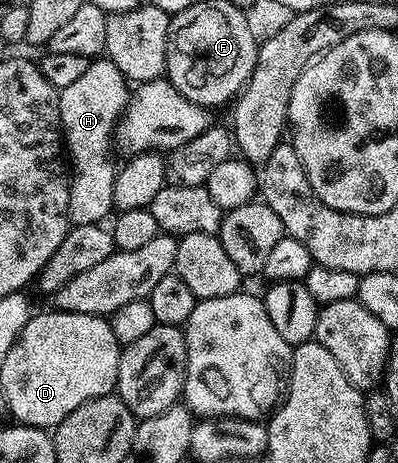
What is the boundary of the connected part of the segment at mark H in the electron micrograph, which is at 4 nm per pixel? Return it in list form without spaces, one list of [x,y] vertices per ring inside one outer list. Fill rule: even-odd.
[[[99,56],[88,61],[85,73],[74,84],[69,84],[69,88],[59,91],[59,124],[63,127],[63,140],[66,153],[69,155],[71,173],[69,216],[76,226],[85,224],[97,226],[106,223],[115,210],[113,188],[117,161],[115,162],[114,156],[111,155],[111,145],[116,145],[117,127],[127,111],[128,103],[129,83],[117,68],[117,64],[113,64],[106,56]]]

